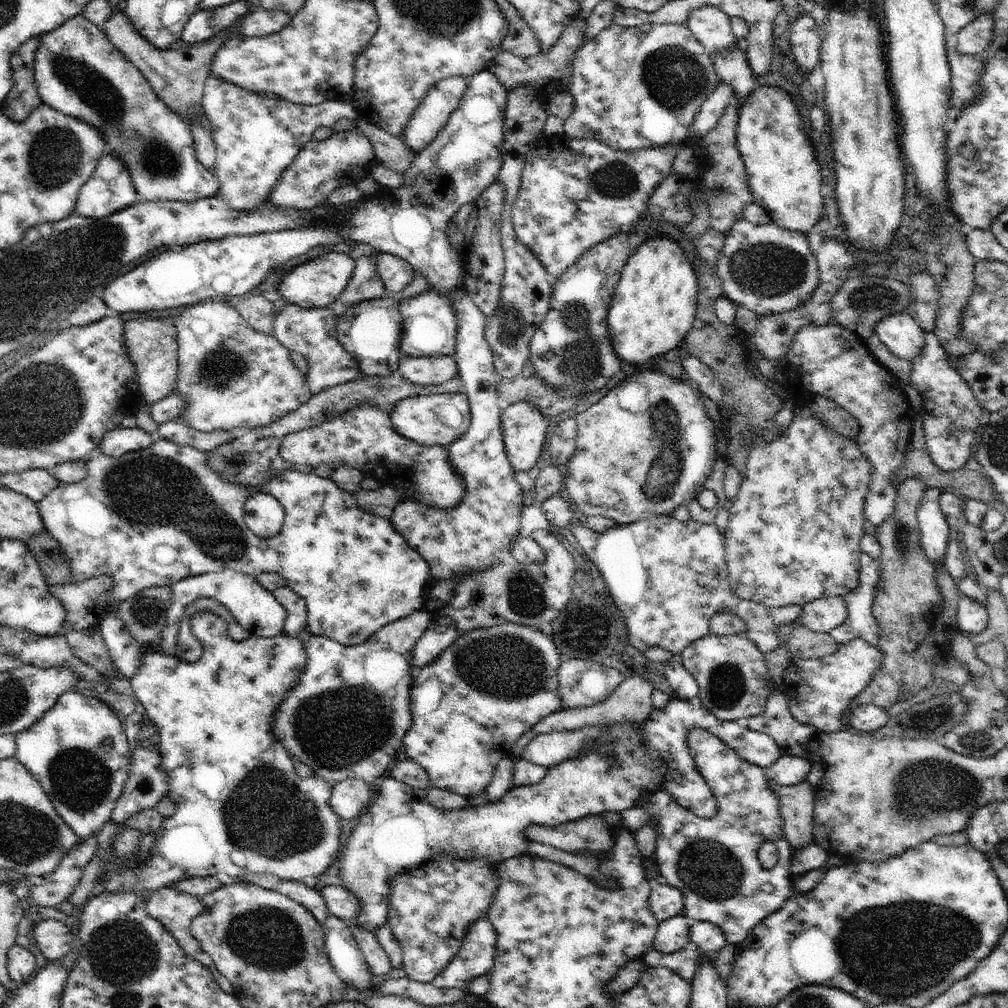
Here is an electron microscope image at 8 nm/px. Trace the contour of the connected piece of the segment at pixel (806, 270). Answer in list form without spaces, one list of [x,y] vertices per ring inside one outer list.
[[[746,219],[735,222],[728,230],[715,269],[723,294],[736,307],[747,308],[759,317],[797,309],[810,300],[821,281],[819,264],[810,251],[806,233],[786,230],[776,223],[755,225]]]

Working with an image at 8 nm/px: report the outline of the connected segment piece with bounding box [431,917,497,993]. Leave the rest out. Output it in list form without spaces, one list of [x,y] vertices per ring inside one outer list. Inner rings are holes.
[[[481,918],[469,926],[458,954],[431,983],[439,989],[462,989],[468,993],[467,986],[474,978],[484,975],[488,976],[492,972],[497,951],[496,945],[497,938],[494,925],[488,918]]]

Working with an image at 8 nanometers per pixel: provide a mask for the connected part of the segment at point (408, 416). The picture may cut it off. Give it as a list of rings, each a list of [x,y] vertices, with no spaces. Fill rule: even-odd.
[[[438,393],[416,395],[399,400],[388,410],[392,428],[400,436],[426,446],[448,446],[464,436],[471,423],[471,410],[467,394]]]

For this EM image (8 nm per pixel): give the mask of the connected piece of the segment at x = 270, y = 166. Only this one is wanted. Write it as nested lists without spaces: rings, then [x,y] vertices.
[[[212,75],[205,80],[203,109],[212,123],[212,131],[215,132],[212,138],[217,150],[217,159],[212,172],[219,182],[219,192],[216,195],[226,199],[229,207],[236,211],[254,211],[261,202],[269,199],[270,192],[280,175],[290,166],[301,148],[313,139],[316,128],[331,127],[340,118],[349,118],[353,121],[359,118],[350,100],[326,101],[319,105],[299,105],[286,99],[250,92]]]

